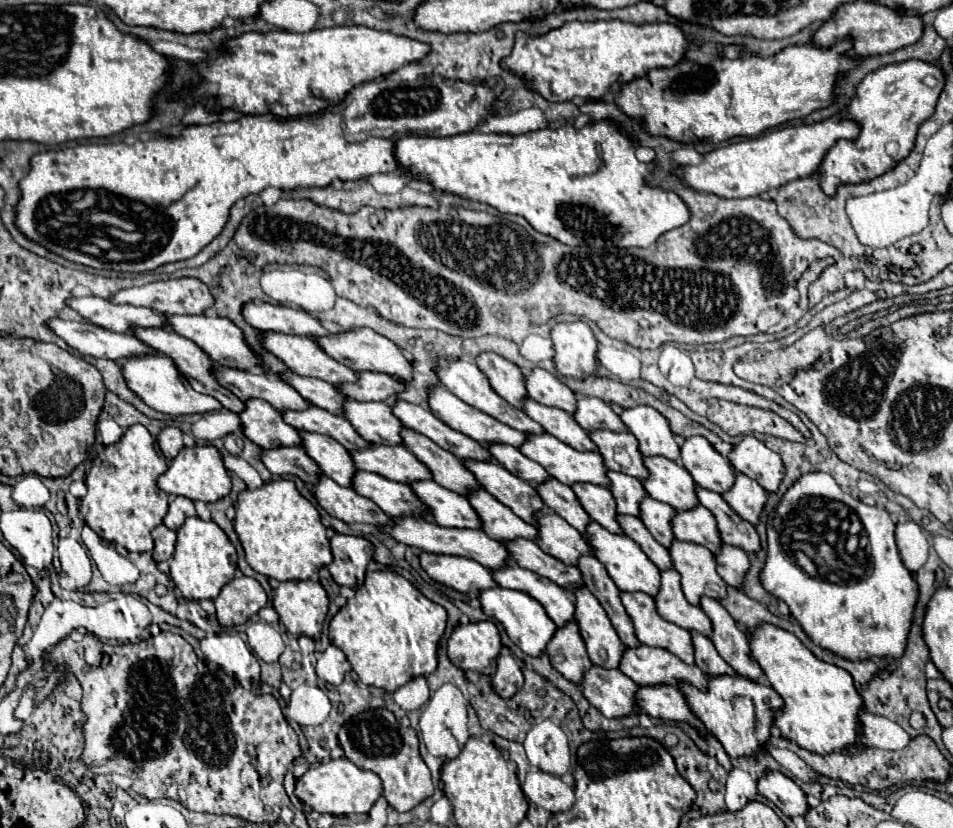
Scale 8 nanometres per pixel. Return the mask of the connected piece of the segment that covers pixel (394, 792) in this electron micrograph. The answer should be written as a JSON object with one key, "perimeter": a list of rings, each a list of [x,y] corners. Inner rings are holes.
{"perimeter":[[[380,708],[354,716],[340,728],[338,740],[348,760],[352,760],[358,768],[372,770],[380,776],[384,784],[384,798],[398,812],[408,812],[434,794],[430,770],[418,752],[416,732],[408,726],[402,726],[390,710]]]}

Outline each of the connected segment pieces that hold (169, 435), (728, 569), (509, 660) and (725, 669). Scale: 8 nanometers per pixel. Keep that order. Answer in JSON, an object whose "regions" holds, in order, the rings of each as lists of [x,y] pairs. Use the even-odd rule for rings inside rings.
{"regions":[[[[166,426],[160,434],[158,434],[158,446],[162,450],[162,454],[166,456],[166,460],[170,462],[172,458],[178,456],[178,452],[184,448],[182,444],[182,432],[176,426]]],[[[724,544],[722,552],[716,556],[716,564],[718,564],[718,574],[724,578],[728,586],[738,590],[744,588],[744,578],[750,568],[750,560],[744,550]]],[[[502,652],[498,656],[496,674],[492,676],[492,688],[500,698],[512,698],[522,688],[522,684],[524,684],[524,676],[518,660],[512,654]]],[[[692,632],[692,642],[694,642],[694,658],[696,658],[696,666],[708,674],[708,676],[736,676],[736,672],[728,666],[726,660],[720,658],[718,650],[714,648],[712,640],[698,634],[698,632]]]]}

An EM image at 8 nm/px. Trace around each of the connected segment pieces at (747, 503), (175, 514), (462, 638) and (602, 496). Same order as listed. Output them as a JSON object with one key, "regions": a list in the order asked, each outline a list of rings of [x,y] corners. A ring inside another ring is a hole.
{"regions":[[[[740,472],[736,474],[736,482],[734,482],[732,490],[722,496],[732,506],[732,510],[736,510],[744,520],[748,520],[754,526],[758,524],[760,514],[762,514],[764,506],[768,504],[768,492],[756,480],[748,478]]],[[[170,496],[170,506],[164,518],[164,524],[168,524],[168,528],[172,530],[178,530],[188,516],[196,516],[194,502],[186,496]]],[[[490,620],[458,626],[448,638],[448,658],[452,664],[480,674],[490,674],[494,670],[500,648],[498,628]]],[[[572,484],[572,490],[594,522],[604,526],[612,534],[624,534],[618,524],[616,500],[610,488],[596,486],[596,484]]]]}

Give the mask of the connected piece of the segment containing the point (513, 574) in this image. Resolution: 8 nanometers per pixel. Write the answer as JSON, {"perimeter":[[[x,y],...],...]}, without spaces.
{"perimeter":[[[514,562],[502,570],[494,570],[492,576],[500,588],[520,590],[536,598],[544,606],[546,614],[556,622],[558,628],[564,628],[568,622],[574,622],[574,614],[576,614],[574,596],[570,592],[564,592],[564,588],[550,582],[548,578],[532,570],[520,568]]]}

